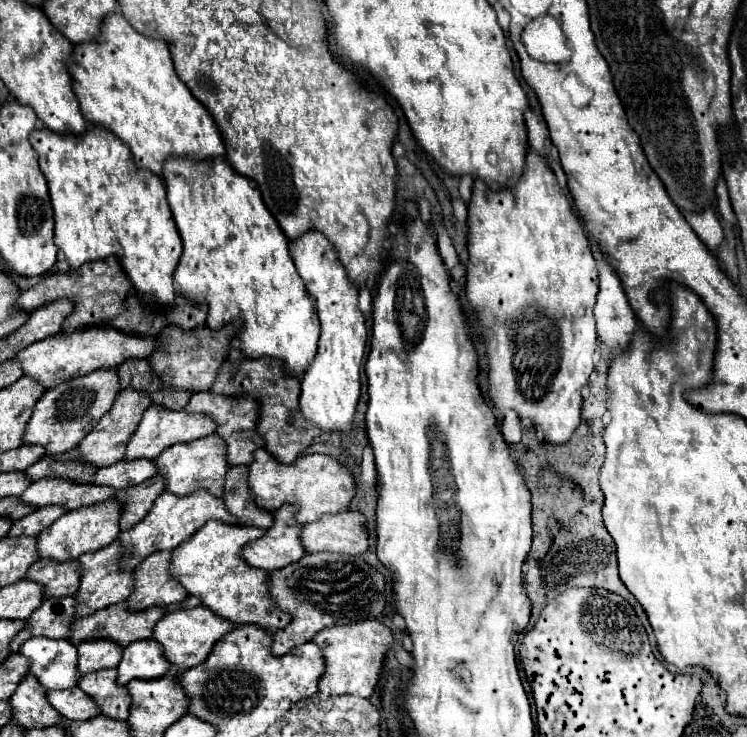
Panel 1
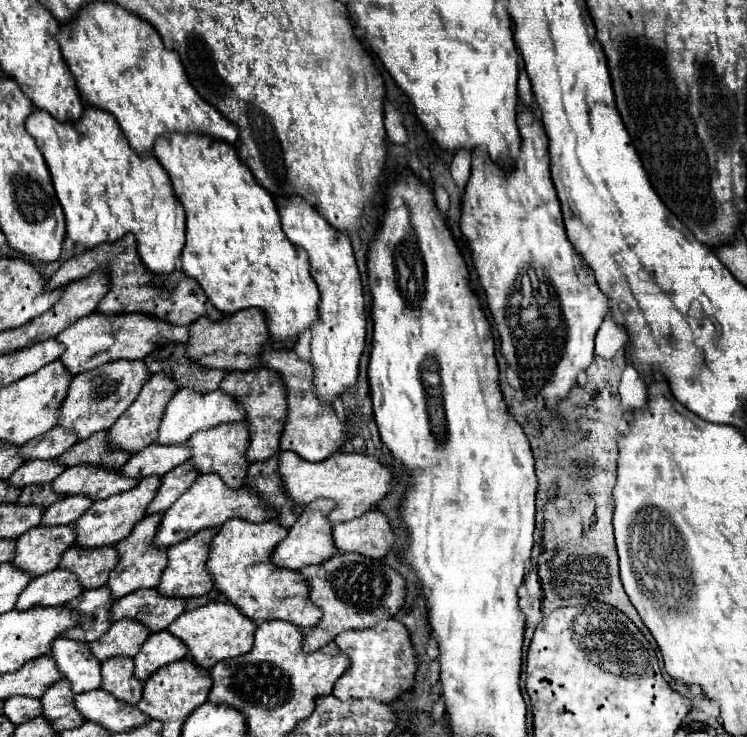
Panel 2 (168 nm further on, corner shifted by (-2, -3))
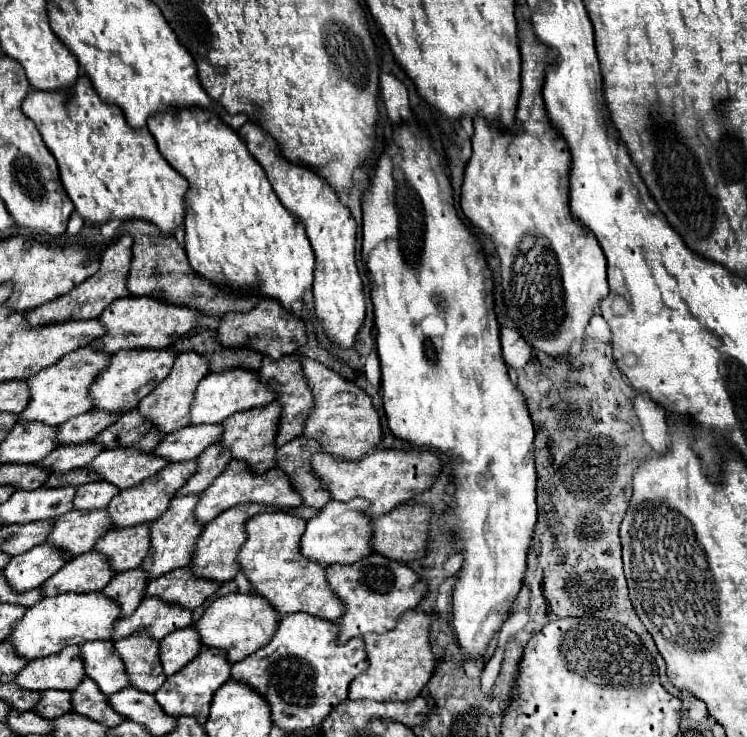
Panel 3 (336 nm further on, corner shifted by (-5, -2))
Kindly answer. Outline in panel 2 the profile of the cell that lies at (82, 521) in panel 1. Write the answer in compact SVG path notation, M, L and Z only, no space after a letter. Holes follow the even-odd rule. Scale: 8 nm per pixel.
M150 476L150 478L142 478L142 482L134 490L114 494L110 498L94 502L92 508L76 522L76 528L78 528L76 544L84 546L84 548L98 548L98 546L110 546L110 544L126 538L132 532L132 528L144 518L146 506L154 500L154 494L158 492L158 486L160 486L160 478Z

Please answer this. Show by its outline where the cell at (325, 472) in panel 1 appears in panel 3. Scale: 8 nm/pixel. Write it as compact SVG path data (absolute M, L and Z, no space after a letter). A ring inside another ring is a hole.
M375 449L357 461L333 459L323 453L315 453L311 457L311 469L319 477L321 485L329 491L331 499L349 501L353 497L363 497L369 501L369 509L365 511L369 517L379 517L389 513L399 503L413 499L417 493L431 487L435 481L441 461L435 453L429 451L395 451L395 449Z

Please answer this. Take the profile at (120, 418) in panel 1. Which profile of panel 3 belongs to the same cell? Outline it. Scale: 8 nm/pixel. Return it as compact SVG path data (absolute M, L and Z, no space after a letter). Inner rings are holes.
M189 351L189 353L181 353L177 355L175 359L175 365L173 369L169 371L169 375L147 395L139 401L139 407L137 411L141 413L143 419L151 421L161 433L169 435L169 433L175 433L177 429L183 429L189 425L189 405L193 401L193 393L195 393L195 387L197 383L207 375L207 361Z

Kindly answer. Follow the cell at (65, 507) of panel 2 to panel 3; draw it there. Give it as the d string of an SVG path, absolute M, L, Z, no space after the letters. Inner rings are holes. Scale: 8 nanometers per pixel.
M93 481L87 485L79 485L73 497L73 509L77 511L97 511L105 509L105 505L117 495L117 487L107 481Z

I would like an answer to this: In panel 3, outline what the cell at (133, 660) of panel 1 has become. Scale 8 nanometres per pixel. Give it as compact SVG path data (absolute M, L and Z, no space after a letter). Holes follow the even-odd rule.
M185 627L169 633L159 645L163 675L177 673L199 653L199 649L201 649L201 641L193 627Z

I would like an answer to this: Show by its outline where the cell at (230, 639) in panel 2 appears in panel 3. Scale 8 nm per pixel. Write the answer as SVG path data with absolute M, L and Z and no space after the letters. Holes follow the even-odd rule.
M229 593L225 597L215 599L205 613L199 617L199 621L193 623L193 629L199 633L201 643L205 647L215 647L221 649L227 655L229 663L237 663L257 649L261 649L277 629L279 613L273 611L271 605L259 595L243 595L243 593Z

